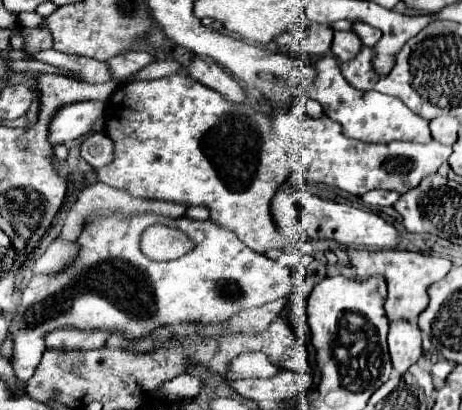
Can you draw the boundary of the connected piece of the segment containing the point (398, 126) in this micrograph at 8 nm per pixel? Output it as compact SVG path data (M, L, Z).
M334 55L320 57L316 61L316 69L318 69L318 77L310 87L306 87L306 97L316 99L324 107L324 113L330 119L336 119L344 127L346 137L360 139L360 141L374 141L374 143L376 141L384 143L384 141L394 141L394 139L416 141L416 143L432 141L430 127L428 127L430 121L412 113L396 97L382 95L376 91L358 91L358 89L350 87L348 81L342 77L338 61Z

